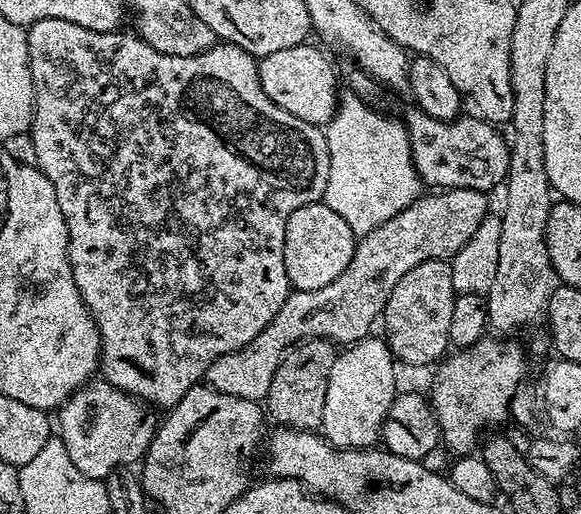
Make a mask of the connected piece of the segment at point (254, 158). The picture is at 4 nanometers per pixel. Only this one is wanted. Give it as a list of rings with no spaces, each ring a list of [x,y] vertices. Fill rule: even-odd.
[[[45,18],[27,28],[29,66],[35,87],[35,117],[31,119],[29,135],[35,151],[35,164],[39,171],[45,174],[45,178],[49,178],[49,182],[53,182],[53,190],[57,190],[57,203],[61,206],[61,214],[65,214],[65,226],[69,234],[67,253],[73,270],[73,282],[77,282],[77,290],[99,331],[98,371],[101,373],[102,379],[110,382],[117,390],[128,392],[137,400],[142,400],[148,405],[156,404],[157,407],[163,408],[162,410],[170,410],[187,391],[206,377],[207,365],[217,358],[241,350],[249,342],[253,342],[253,338],[257,338],[257,334],[265,326],[269,326],[269,322],[273,322],[273,318],[277,318],[277,310],[281,310],[281,306],[285,306],[288,295],[292,291],[289,278],[285,274],[285,226],[289,222],[289,214],[293,214],[293,210],[301,210],[301,206],[317,204],[322,201],[323,191],[329,182],[329,150],[327,149],[327,137],[322,127],[309,122],[301,122],[301,118],[293,118],[293,114],[289,114],[289,110],[281,110],[281,106],[277,106],[269,98],[269,94],[265,94],[265,90],[261,86],[256,57],[250,56],[237,45],[217,42],[209,50],[196,56],[170,56],[153,50],[153,46],[149,46],[140,36],[128,32],[127,30],[98,32],[89,30],[85,26],[77,26],[77,22],[65,22],[61,18]]]

